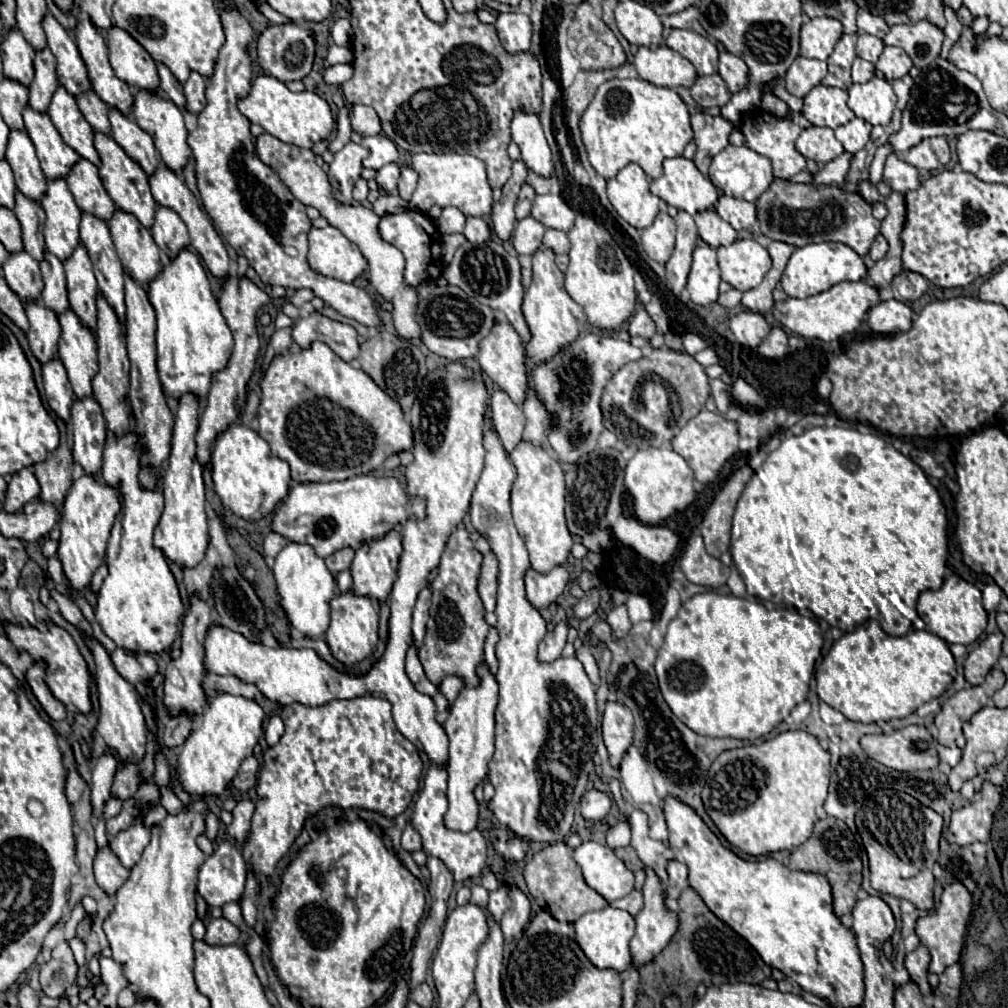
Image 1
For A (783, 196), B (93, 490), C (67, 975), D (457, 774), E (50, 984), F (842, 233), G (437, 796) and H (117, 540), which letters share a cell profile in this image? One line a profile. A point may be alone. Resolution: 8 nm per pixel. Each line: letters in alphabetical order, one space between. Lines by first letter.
A F
B
C E
D
G
H

